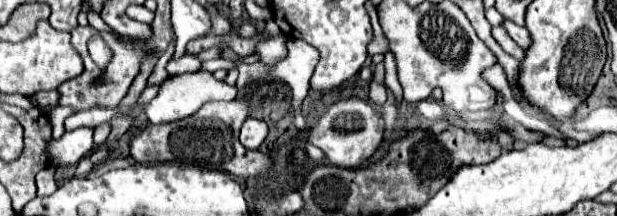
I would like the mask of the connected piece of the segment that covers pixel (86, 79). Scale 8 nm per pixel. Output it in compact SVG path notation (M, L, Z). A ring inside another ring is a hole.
M78 26L78 28L72 30L72 46L78 50L78 54L80 54L82 60L84 60L84 72L82 72L82 76L64 82L64 84L58 88L60 94L62 94L62 96L60 96L60 104L64 104L64 106L70 104L70 106L74 106L76 110L86 110L86 108L90 108L90 106L94 106L94 104L100 104L100 106L104 106L104 108L114 108L114 106L118 106L120 100L126 96L132 80L140 74L140 66L142 66L144 58L148 56L148 48L146 48L138 38L120 38L120 36L112 34L112 32L104 32L102 38L108 40L108 46L112 48L114 56L112 56L112 62L108 64L108 68L106 68L106 70L100 70L100 68L92 62L92 58L90 58L90 54L88 54L88 48L86 48L88 38L90 38L94 32L96 32L96 30L94 30L92 26L86 26L86 28Z

